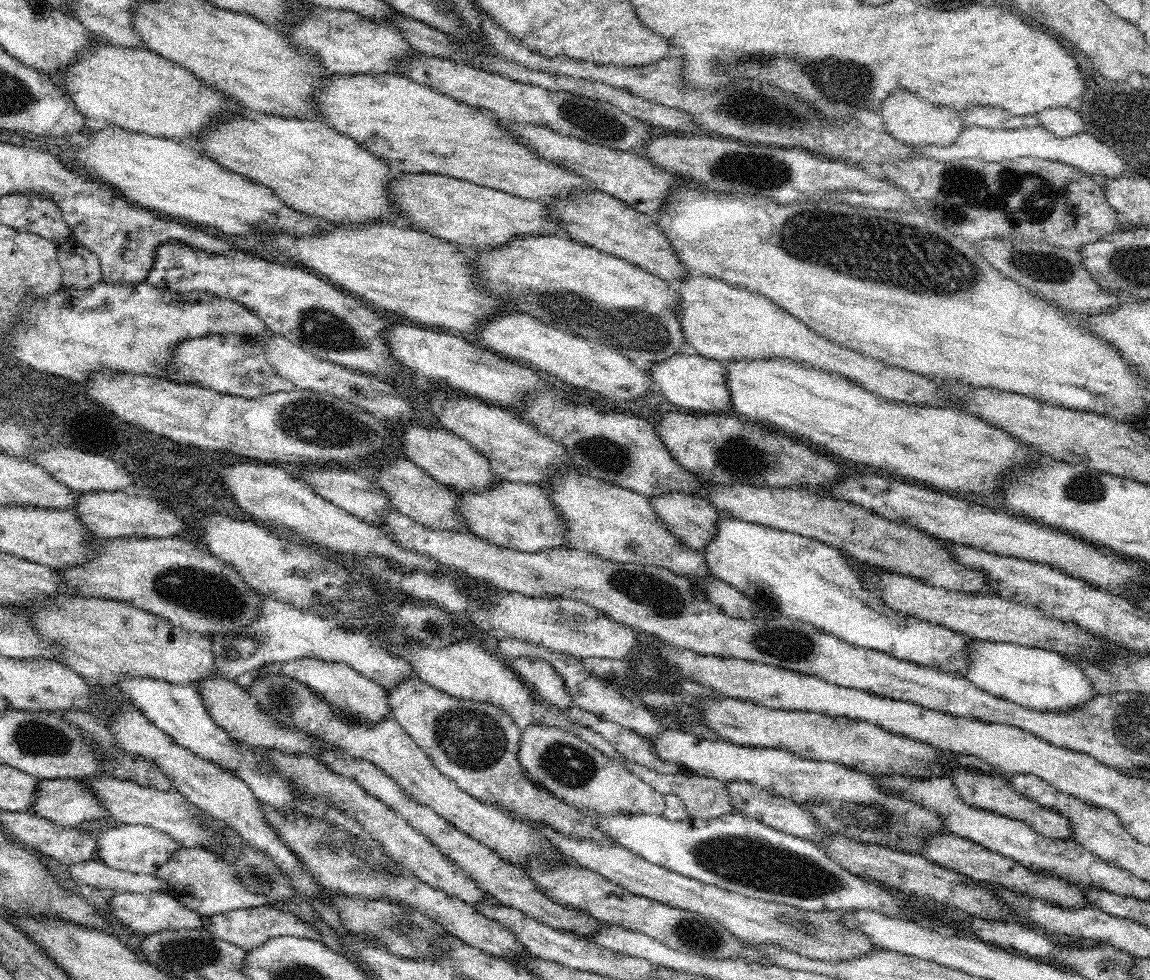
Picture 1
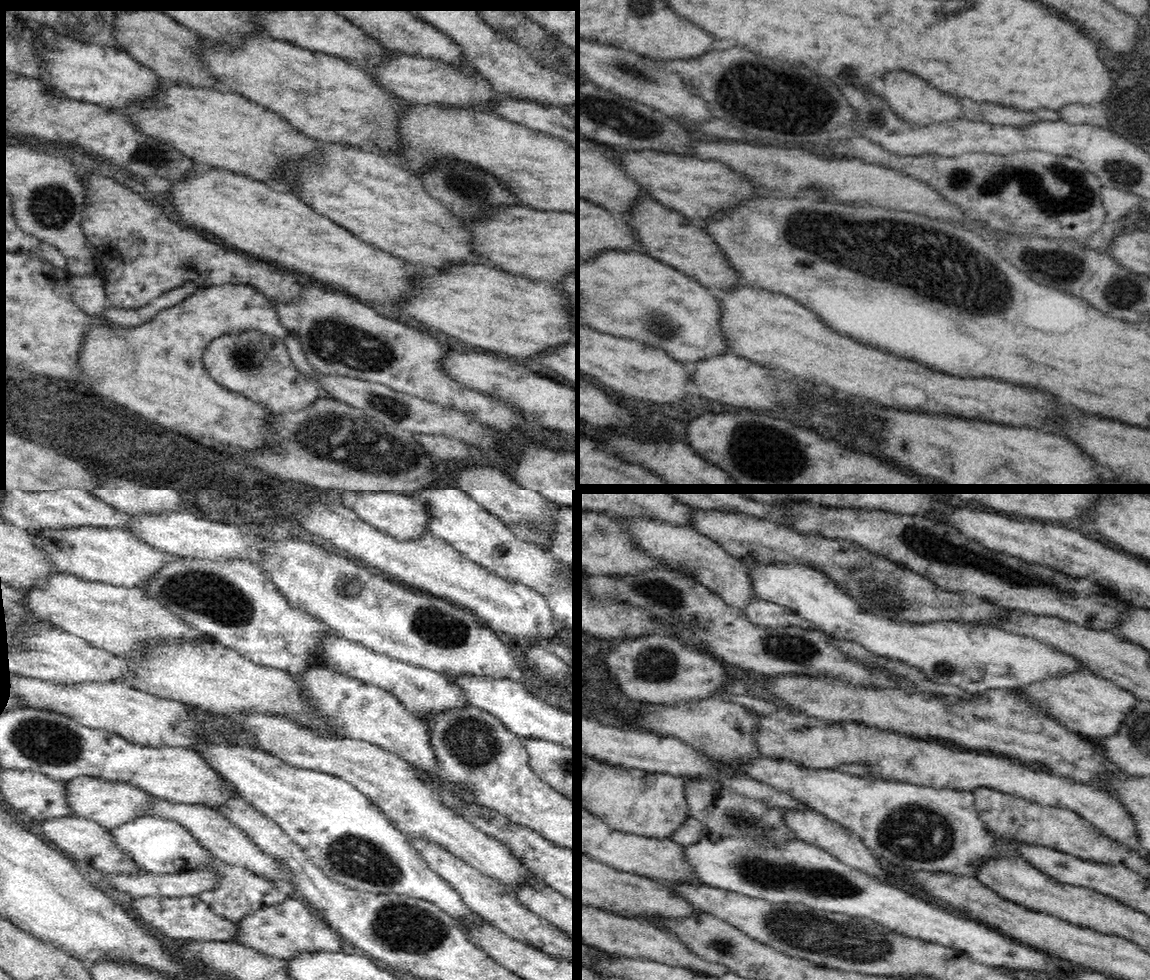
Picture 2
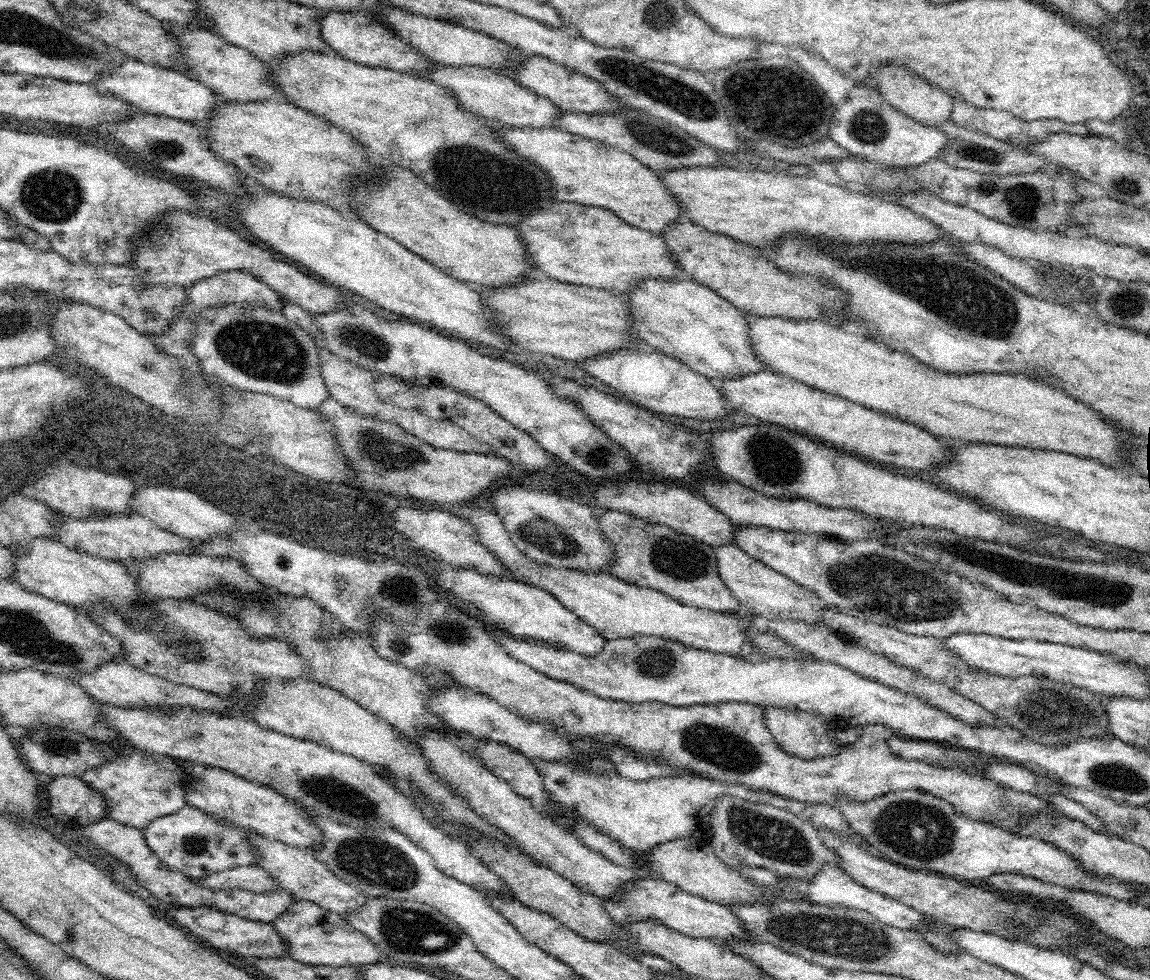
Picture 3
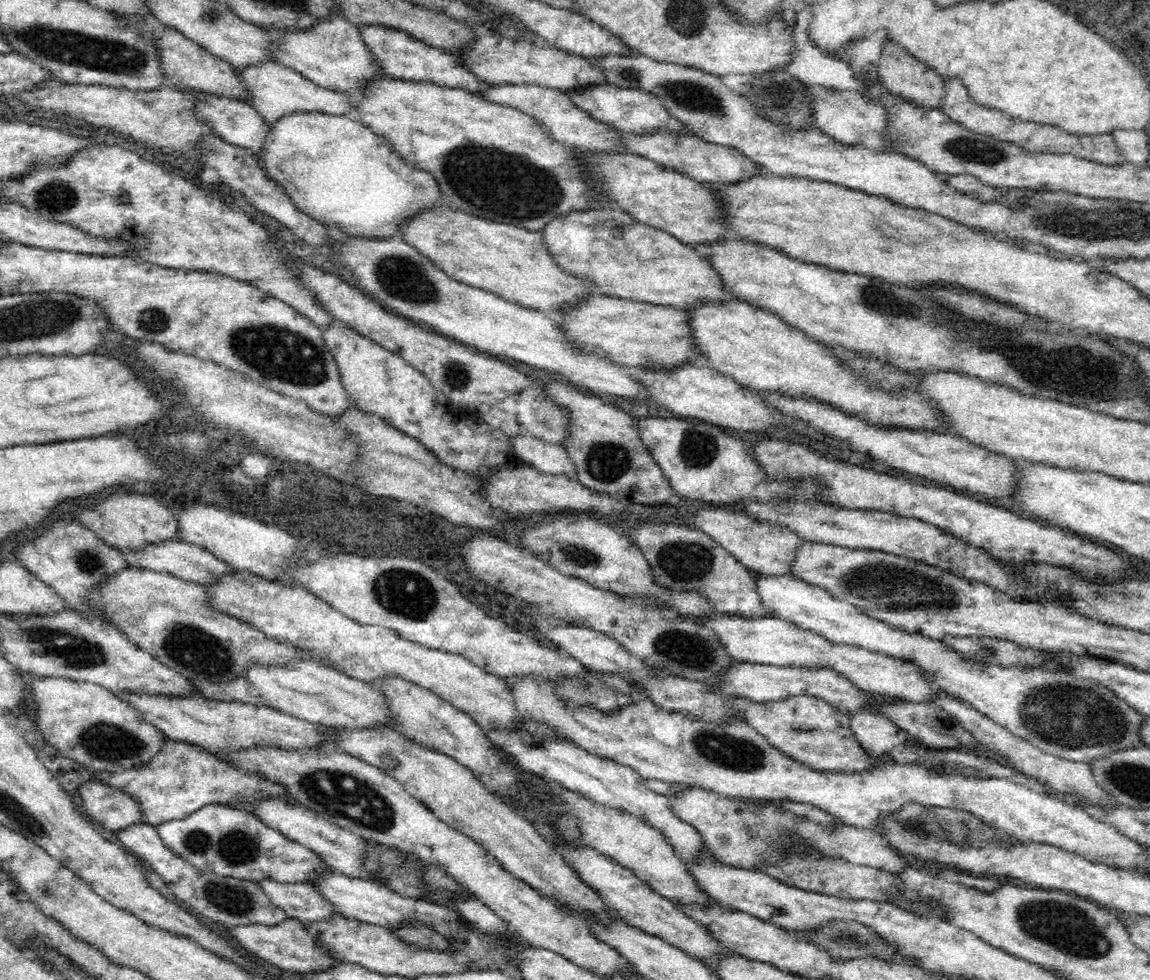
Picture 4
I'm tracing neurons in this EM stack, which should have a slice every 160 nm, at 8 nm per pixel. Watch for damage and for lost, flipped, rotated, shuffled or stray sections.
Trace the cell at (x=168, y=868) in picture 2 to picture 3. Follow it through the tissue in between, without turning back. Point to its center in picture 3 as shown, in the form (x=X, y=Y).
(x=201, y=845)

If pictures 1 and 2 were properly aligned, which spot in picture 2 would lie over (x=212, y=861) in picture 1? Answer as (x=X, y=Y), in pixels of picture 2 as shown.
(x=208, y=861)

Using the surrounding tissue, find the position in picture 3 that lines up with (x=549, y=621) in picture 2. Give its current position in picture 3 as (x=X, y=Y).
(x=553, y=621)

